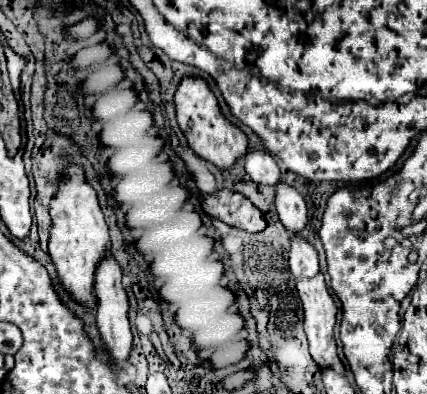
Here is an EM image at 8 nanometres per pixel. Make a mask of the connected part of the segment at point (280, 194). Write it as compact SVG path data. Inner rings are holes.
M286 182L276 184L276 212L290 232L300 232L306 226L306 202L302 194Z

